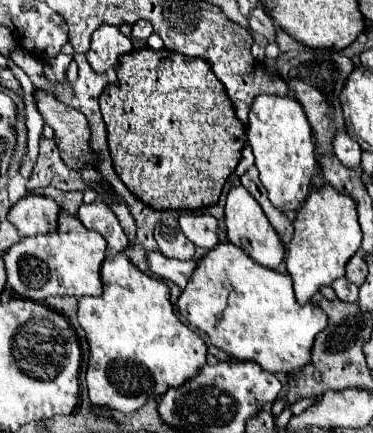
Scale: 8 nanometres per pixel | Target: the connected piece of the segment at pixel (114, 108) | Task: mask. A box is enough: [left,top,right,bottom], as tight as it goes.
[99,48,245,210]

